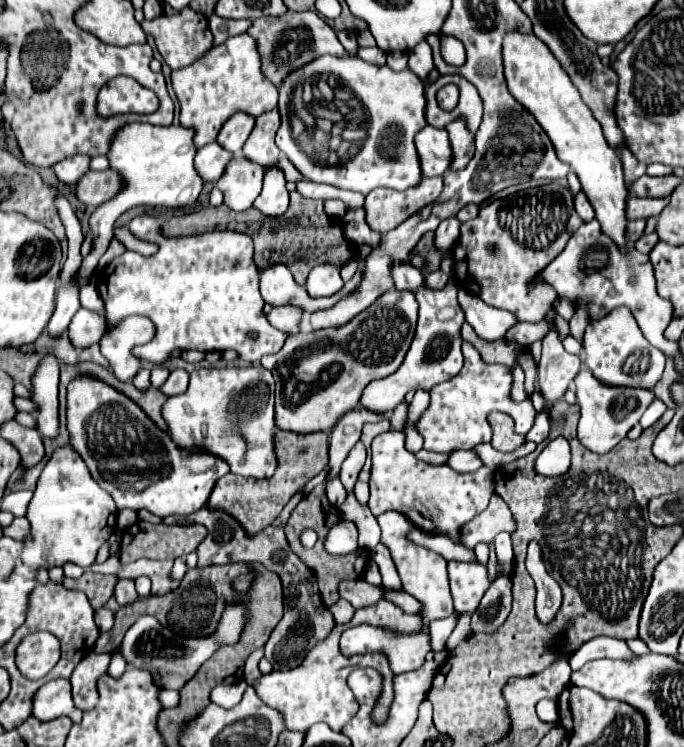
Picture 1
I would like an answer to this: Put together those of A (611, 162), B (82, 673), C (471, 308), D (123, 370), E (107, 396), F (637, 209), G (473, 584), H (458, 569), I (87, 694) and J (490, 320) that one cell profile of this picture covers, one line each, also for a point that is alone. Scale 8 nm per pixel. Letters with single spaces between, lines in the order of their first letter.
A
B I
C J
D
E
F
G H

